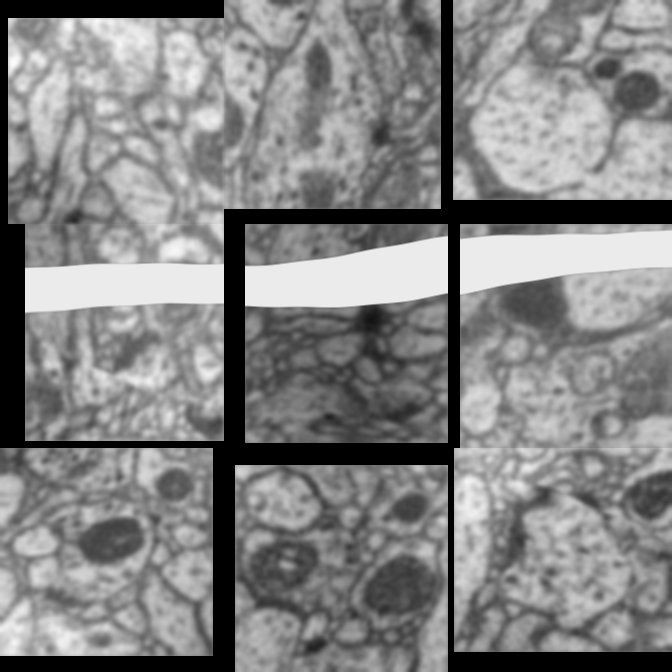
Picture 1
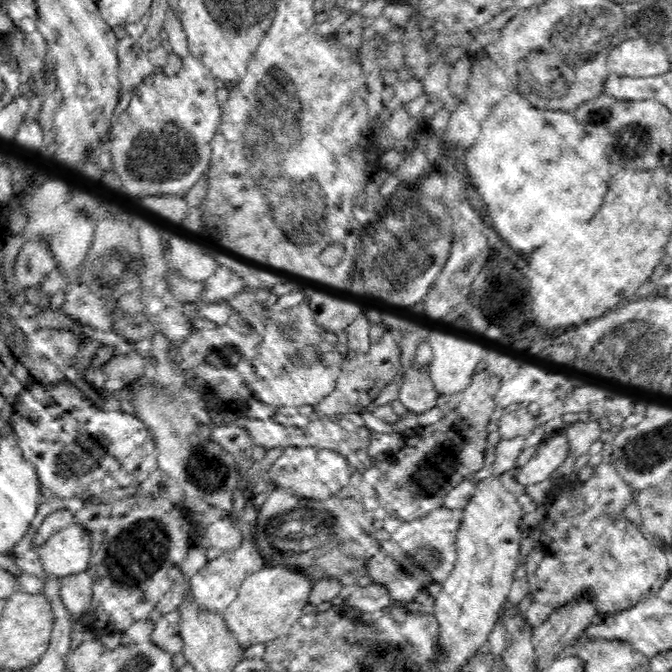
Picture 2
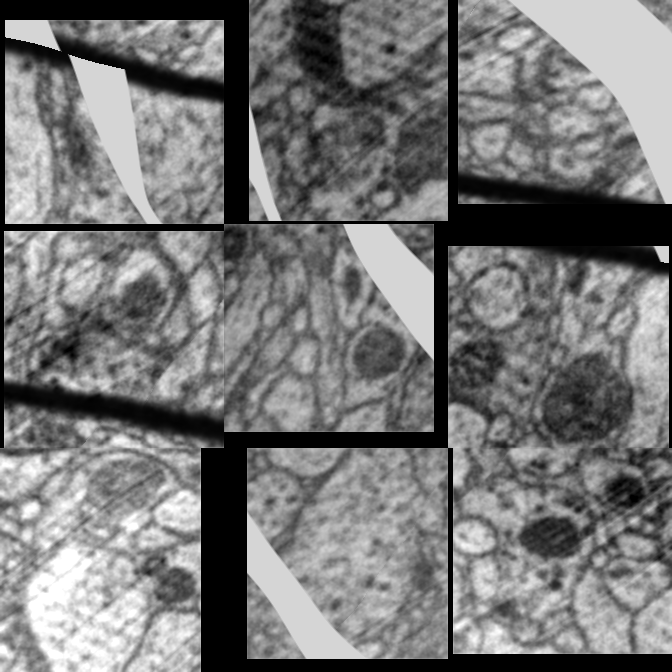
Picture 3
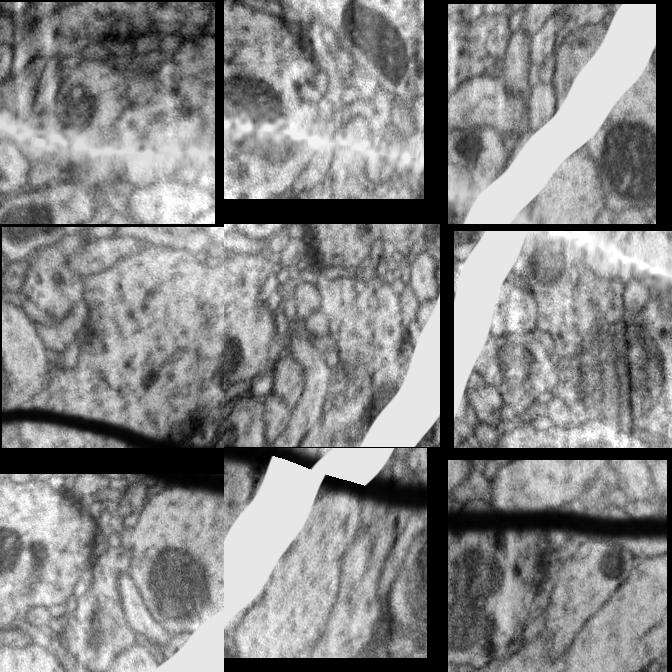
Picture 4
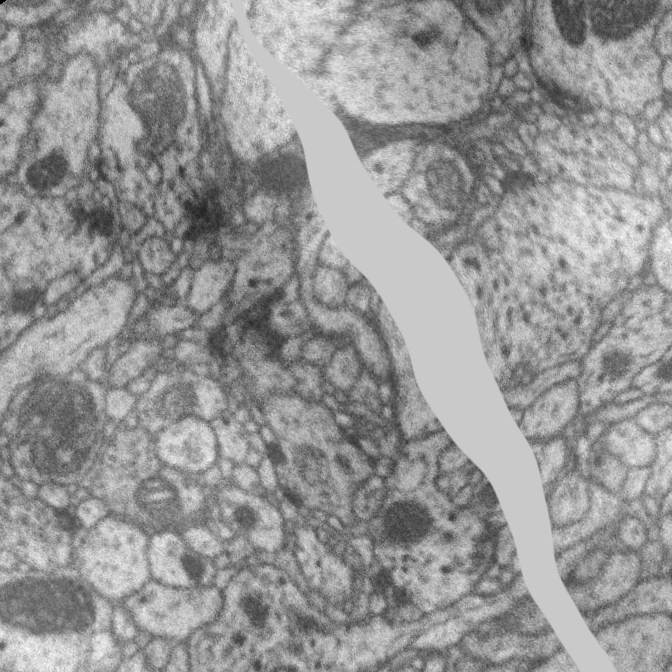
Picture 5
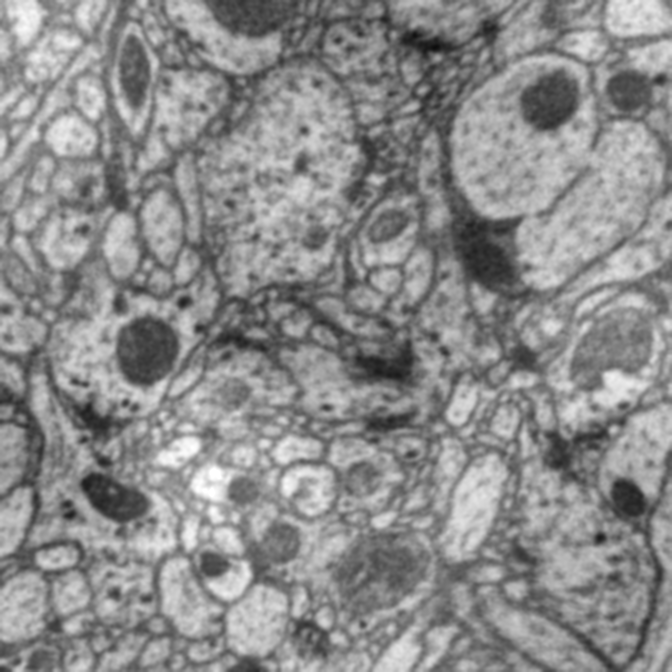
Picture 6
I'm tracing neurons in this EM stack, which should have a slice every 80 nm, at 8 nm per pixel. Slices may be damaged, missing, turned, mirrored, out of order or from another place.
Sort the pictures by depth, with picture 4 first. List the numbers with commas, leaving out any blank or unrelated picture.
4, 6, 5, 3, 1, 2

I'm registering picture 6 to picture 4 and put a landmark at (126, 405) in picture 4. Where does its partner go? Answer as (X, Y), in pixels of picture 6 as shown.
(317, 137)

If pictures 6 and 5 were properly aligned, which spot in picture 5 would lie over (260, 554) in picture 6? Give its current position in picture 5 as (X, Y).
(167, 521)

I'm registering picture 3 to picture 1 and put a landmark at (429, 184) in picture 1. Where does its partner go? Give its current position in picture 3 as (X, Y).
(5, 661)

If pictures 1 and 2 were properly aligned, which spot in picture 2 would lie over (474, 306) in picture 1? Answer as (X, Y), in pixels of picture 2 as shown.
(452, 307)

